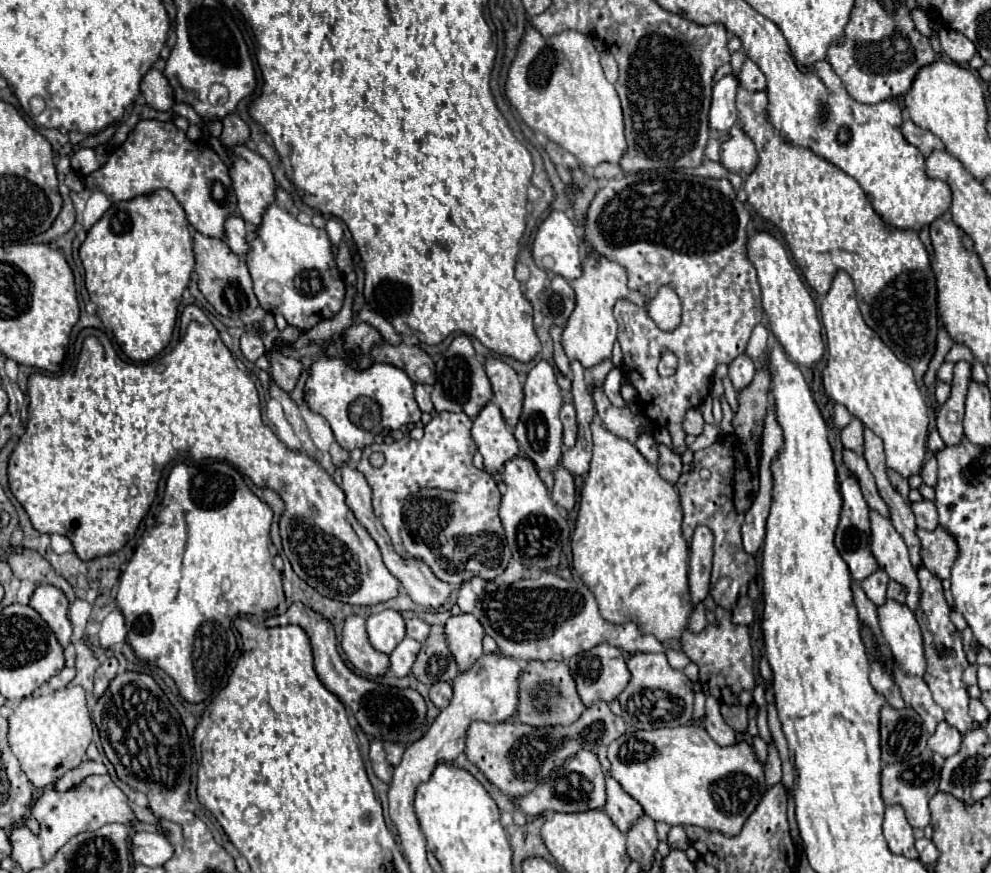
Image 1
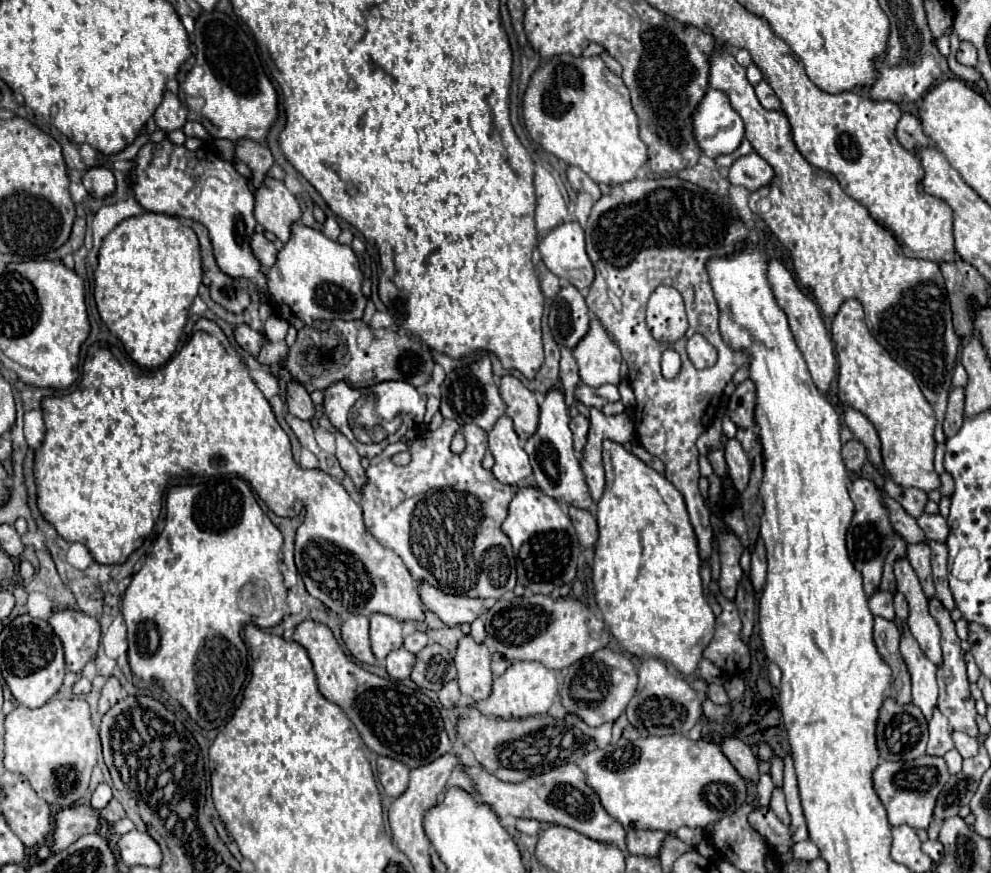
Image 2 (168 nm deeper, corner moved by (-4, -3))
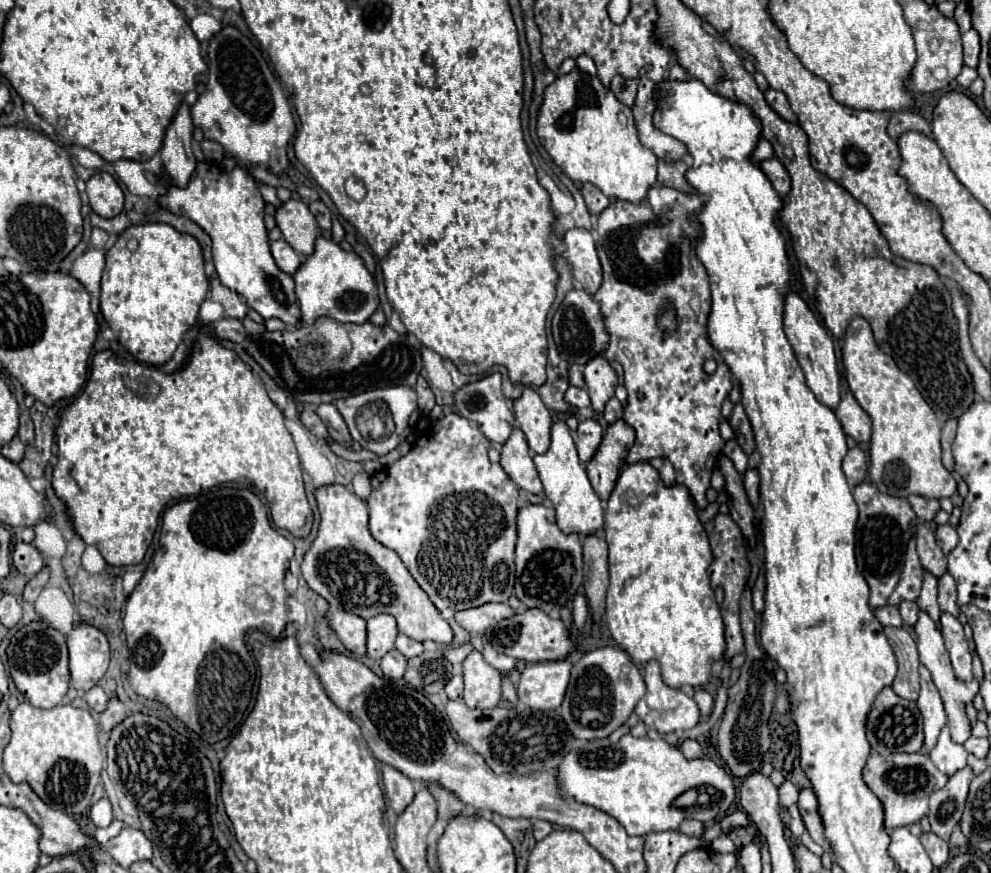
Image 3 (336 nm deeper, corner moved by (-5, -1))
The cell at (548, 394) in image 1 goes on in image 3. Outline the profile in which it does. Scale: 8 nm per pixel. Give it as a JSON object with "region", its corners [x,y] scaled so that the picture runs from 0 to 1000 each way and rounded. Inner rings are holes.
{"region":[[[561,483],[557,488],[557,509],[551,520],[539,522],[541,538],[545,543],[549,566],[559,577],[561,584],[561,598],[569,612],[583,612],[583,614],[597,614],[603,612],[609,605],[609,584],[607,575],[601,568],[601,564],[595,557],[595,550],[591,545],[589,532],[585,532],[579,504],[573,495],[573,488],[569,483]]]}

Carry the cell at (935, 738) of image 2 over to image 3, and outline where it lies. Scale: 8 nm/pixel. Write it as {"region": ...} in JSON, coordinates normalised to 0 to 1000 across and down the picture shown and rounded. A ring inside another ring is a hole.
{"region":[[[957,832],[951,834],[947,852],[945,852],[942,861],[938,861],[938,871],[945,875],[945,880],[959,891],[961,887],[965,887],[967,882],[971,882],[975,877],[975,866],[977,866],[977,861],[971,855],[961,850]]]}

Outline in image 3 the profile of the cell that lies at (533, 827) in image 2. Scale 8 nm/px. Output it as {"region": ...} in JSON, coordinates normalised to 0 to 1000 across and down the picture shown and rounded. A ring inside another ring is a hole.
{"region":[[[545,940],[538,944],[537,952],[541,963],[545,963],[554,956],[558,952],[558,948],[553,940]]]}

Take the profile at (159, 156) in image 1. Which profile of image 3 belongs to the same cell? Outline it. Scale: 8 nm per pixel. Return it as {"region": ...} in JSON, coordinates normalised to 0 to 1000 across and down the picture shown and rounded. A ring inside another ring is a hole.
{"region":[[[204,186],[188,215],[170,213],[168,225],[161,227],[161,236],[198,254],[214,273],[214,296],[222,323],[248,341],[248,348],[266,367],[281,364],[289,373],[305,369],[297,321],[293,314],[285,312],[274,296],[270,263],[264,252],[266,229],[256,204],[248,195],[238,190],[232,197],[222,197],[218,188]]]}

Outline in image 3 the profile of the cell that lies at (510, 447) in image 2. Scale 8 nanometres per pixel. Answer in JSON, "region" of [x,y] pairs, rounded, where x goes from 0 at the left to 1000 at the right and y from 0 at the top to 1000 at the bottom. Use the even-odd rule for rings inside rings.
{"region":[[[521,490],[517,495],[515,504],[507,511],[505,520],[507,520],[507,527],[505,527],[507,536],[525,559],[529,559],[537,566],[547,566],[547,552],[539,536],[529,495],[525,490]]]}

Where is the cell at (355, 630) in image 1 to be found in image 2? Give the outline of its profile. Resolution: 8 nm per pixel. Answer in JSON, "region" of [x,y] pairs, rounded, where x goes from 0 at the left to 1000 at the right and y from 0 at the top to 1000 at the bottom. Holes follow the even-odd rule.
{"region":[[[354,706],[344,717],[346,735],[354,751],[366,761],[378,761],[378,751],[372,740],[372,708],[370,706]]]}

